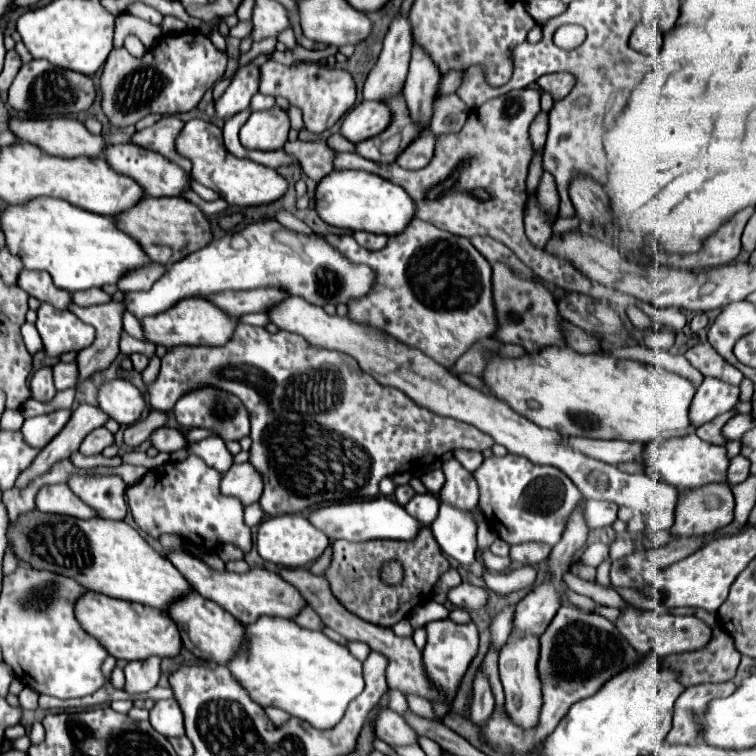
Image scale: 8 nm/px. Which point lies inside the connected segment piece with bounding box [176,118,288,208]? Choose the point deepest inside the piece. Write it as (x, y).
(243, 182)

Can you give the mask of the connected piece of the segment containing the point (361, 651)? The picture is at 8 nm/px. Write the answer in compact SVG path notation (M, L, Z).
M350 642L348 650L350 650L350 654L352 654L352 656L356 656L360 662L364 662L364 660L368 658L368 654L370 654L368 644L364 644L364 642Z

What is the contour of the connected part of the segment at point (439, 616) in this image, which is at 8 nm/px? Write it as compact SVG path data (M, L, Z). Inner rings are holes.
M428 600L428 602L420 604L420 606L416 606L416 608L410 612L410 618L408 618L408 620L410 620L412 628L422 628L422 626L426 626L428 622L444 620L444 618L448 618L446 606L434 602L434 600Z

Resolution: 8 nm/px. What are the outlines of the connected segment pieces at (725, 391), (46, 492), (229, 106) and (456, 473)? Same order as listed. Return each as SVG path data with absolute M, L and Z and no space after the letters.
M704 378L688 410L692 428L698 428L716 418L718 414L724 414L730 408L734 408L738 404L738 394L740 394L738 386L728 386L720 384L718 380Z
M52 484L52 486L40 488L36 494L36 508L40 512L66 514L66 516L76 516L82 520L96 516L96 512L88 508L66 484Z
M254 64L240 66L226 88L224 96L216 102L216 118L232 118L236 112L242 112L250 106L252 96L258 92L260 84L260 68Z
M454 458L448 460L442 470L446 474L446 484L440 492L440 502L462 510L474 510L478 506L478 484L474 480L474 474Z

